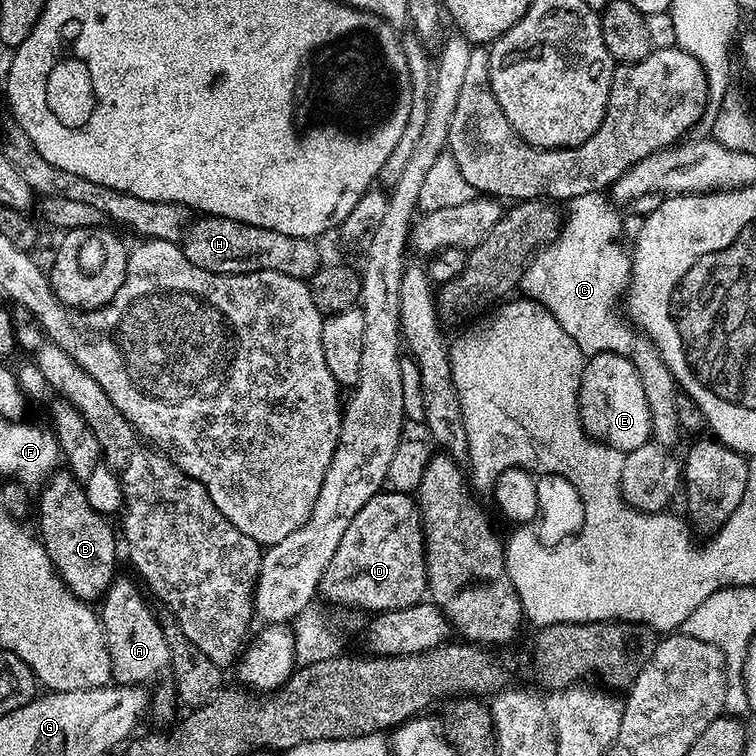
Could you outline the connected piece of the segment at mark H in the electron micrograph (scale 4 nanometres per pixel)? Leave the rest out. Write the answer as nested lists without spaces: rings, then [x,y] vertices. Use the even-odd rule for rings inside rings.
[[[201,215],[193,219],[184,231],[182,247],[186,258],[202,270],[222,274],[242,274],[258,270],[278,270],[294,278],[307,281],[320,268],[322,257],[307,236],[291,236],[262,226],[250,226],[221,216]]]

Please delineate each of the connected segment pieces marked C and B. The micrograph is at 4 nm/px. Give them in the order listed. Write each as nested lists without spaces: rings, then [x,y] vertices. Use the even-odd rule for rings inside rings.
[[[598,192],[582,194],[567,201],[566,219],[556,239],[529,259],[518,285],[519,291],[524,291],[521,293],[527,299],[538,301],[542,306],[546,306],[546,310],[550,310],[550,314],[554,314],[558,326],[562,326],[562,330],[566,330],[566,334],[574,338],[585,357],[603,352],[614,352],[623,356],[632,354],[634,328],[622,311],[628,281],[632,279],[632,258],[626,244],[624,248],[620,241],[620,231],[624,224],[620,221],[619,210],[621,211],[615,203],[610,202],[607,195]]]
[[[57,470],[44,481],[38,492],[38,512],[40,508],[40,532],[42,541],[52,565],[62,578],[62,582],[80,600],[96,602],[108,591],[112,581],[118,575],[116,569],[116,540],[118,544],[118,532],[112,529],[113,522],[107,515],[99,513],[90,506],[87,494],[84,493],[85,485],[77,480],[68,470]]]

